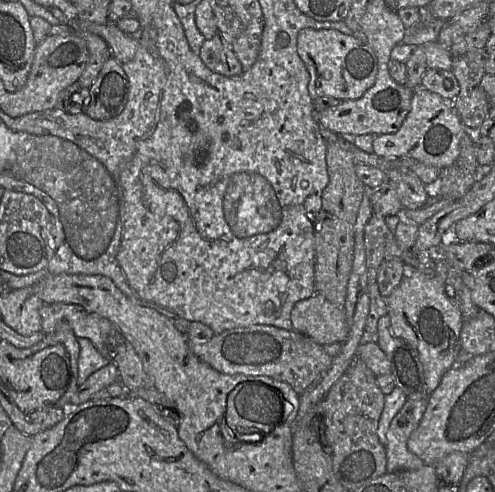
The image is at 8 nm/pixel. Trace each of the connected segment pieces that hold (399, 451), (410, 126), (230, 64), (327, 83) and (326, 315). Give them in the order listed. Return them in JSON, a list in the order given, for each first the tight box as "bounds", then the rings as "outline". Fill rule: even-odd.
[{"bounds":[386,397,429,471],"outline":[[[407,397],[400,411],[392,419],[387,431],[386,471],[416,470],[425,465],[424,461],[407,448],[407,440],[418,427],[426,410],[429,398]]]},{"bounds":[373,87,465,168],"outline":[[[419,87],[412,95],[410,110],[400,128],[395,133],[374,136],[373,153],[385,158],[413,158],[437,168],[450,166],[459,156],[465,130],[452,101]]]},{"bounds":[199,33,244,76],"outline":[[[220,33],[205,39],[199,56],[211,71],[223,76],[238,76],[244,72],[232,45]]]},{"bounds":[297,29,376,101],"outline":[[[302,29],[297,38],[297,52],[309,72],[309,95],[312,100],[331,96],[340,101],[360,98],[375,82],[376,56],[364,39],[335,29]]]},{"bounds":[290,293,349,346],"outline":[[[320,293],[297,302],[290,319],[296,332],[322,346],[343,342],[349,333],[344,307],[334,305]]]}]

